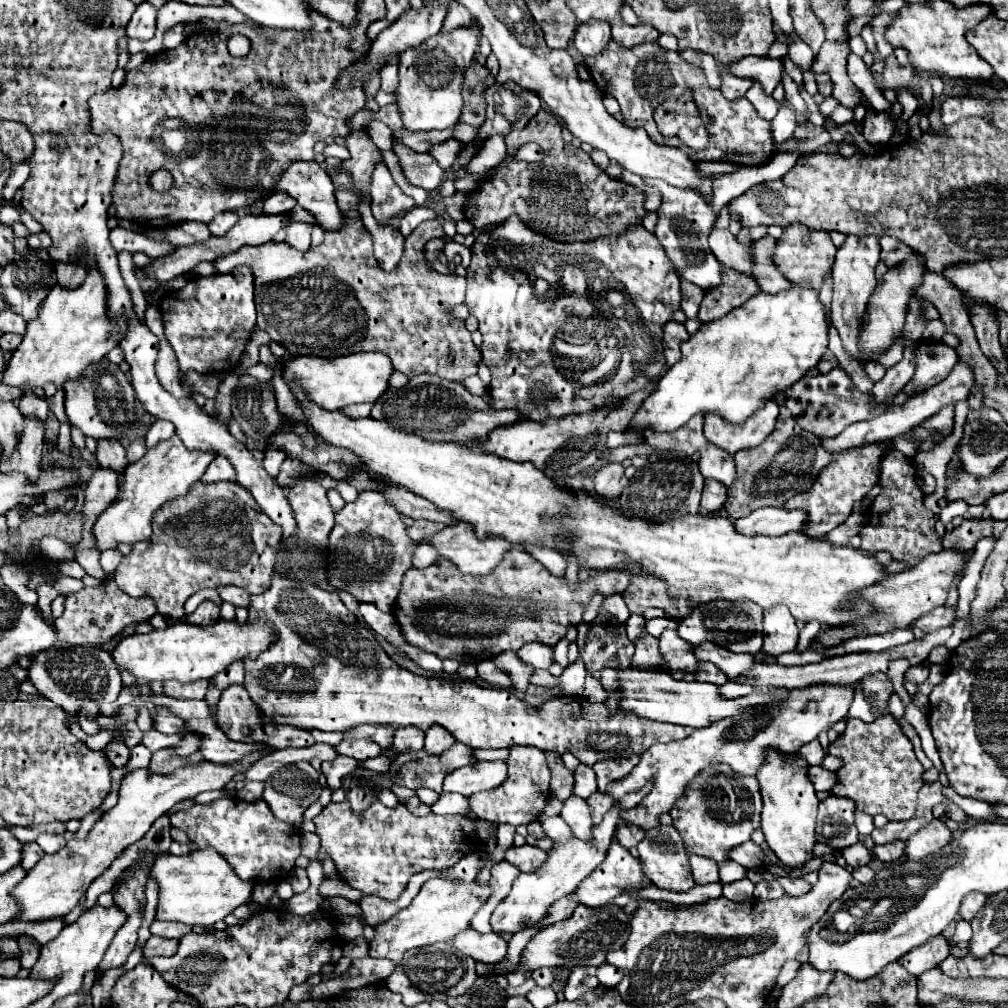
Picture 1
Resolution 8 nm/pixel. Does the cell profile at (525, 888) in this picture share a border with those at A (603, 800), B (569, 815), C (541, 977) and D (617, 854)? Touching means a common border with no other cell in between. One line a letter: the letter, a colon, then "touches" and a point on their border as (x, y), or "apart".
A: touches (605, 813)
B: touches (586, 840)
C: apart
D: touches (593, 870)

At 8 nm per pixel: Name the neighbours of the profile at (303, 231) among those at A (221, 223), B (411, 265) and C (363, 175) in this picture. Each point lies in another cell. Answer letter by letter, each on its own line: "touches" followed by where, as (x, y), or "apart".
A: apart
B: touches (295, 248)
C: apart

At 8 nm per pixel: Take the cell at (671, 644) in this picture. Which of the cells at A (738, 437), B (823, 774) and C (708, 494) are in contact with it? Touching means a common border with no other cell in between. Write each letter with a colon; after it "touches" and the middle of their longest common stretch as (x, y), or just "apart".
A: apart
B: apart
C: apart

